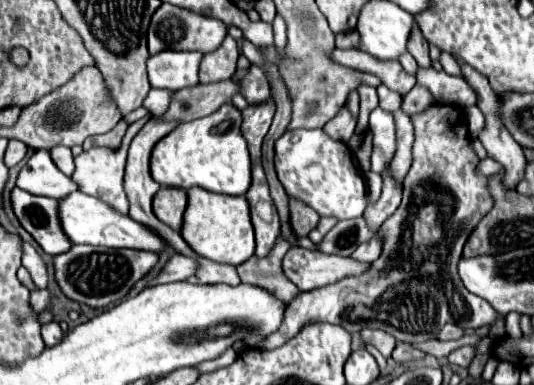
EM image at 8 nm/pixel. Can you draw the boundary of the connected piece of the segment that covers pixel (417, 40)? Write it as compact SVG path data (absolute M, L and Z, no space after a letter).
M418 25L412 29L412 37L408 39L408 51L416 59L420 67L430 67L430 55L428 55L428 41L424 41L424 35L420 33Z

